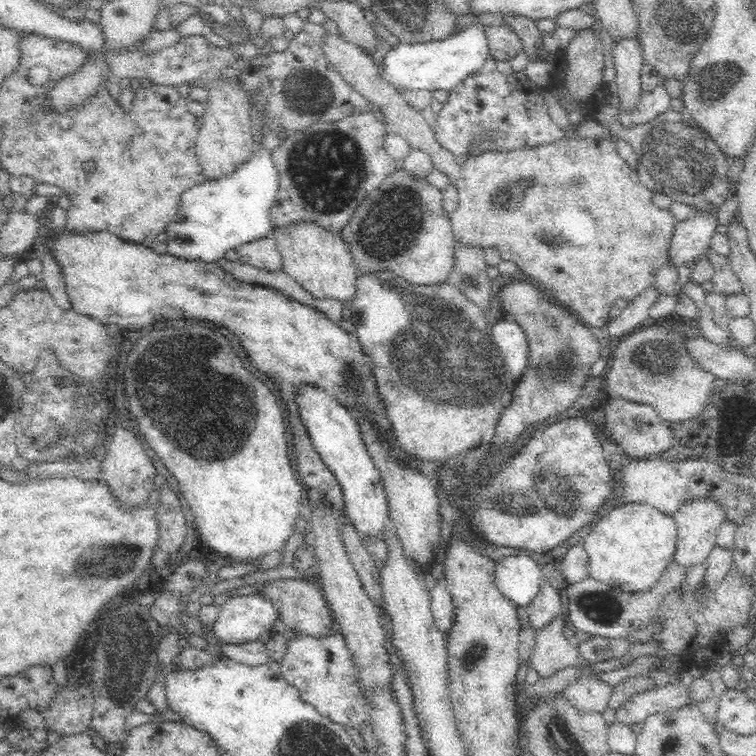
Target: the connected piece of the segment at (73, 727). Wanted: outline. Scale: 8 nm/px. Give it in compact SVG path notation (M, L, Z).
M60 686L54 702L41 711L46 719L45 729L60 731L64 735L86 731L91 724L92 704L91 688L80 687L74 689L70 686Z

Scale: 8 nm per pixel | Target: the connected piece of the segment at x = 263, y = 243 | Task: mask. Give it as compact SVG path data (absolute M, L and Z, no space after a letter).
M271 234L246 242L236 250L239 258L253 267L262 268L270 273L285 272L277 241Z

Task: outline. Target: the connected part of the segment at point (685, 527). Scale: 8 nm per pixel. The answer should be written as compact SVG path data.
M709 493L687 497L687 500L678 506L673 515L678 527L675 561L688 567L698 562L705 562L712 548L717 545L719 529L728 519L729 514L730 510L726 509L726 505L722 504L716 496L709 496Z

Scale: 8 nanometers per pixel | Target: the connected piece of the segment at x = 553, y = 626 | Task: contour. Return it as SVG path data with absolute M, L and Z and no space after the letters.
M562 613L537 629L529 664L542 677L554 672L562 673L567 666L575 667L583 660L578 647L564 635L564 629L567 630L567 627Z

